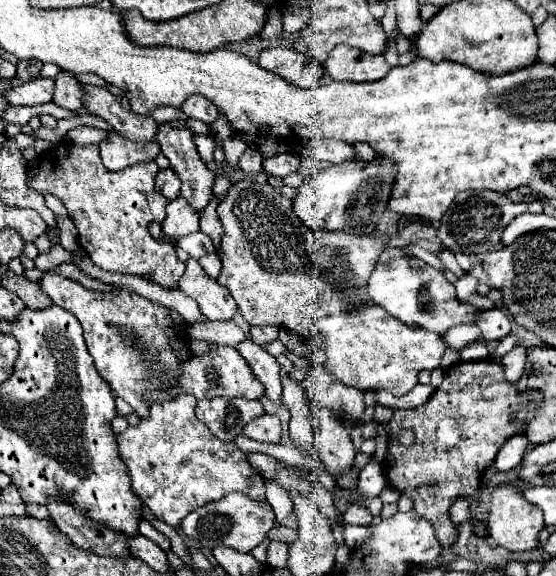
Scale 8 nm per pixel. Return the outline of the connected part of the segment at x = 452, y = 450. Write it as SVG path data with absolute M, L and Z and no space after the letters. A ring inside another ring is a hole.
M457 362L445 370L443 384L419 408L395 410L393 422L385 424L389 456L385 476L393 488L413 500L413 510L433 524L441 546L453 544L457 528L451 526L449 506L459 496L477 496L481 474L493 464L495 454L515 434L523 434L535 416L535 390L519 392L505 380L499 362ZM401 428L409 428L415 440L409 448L399 442Z

